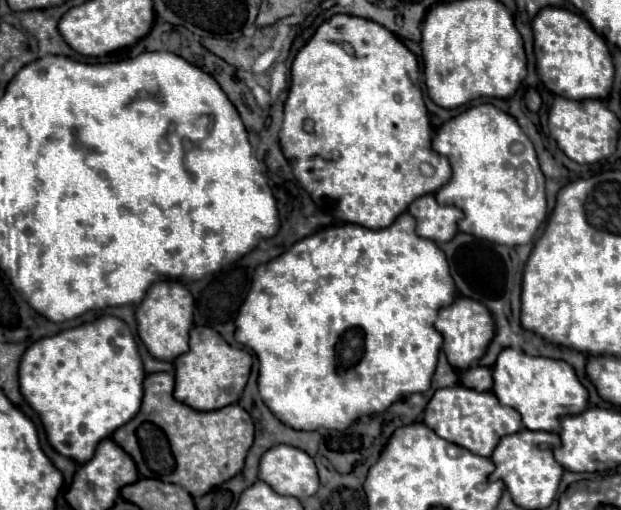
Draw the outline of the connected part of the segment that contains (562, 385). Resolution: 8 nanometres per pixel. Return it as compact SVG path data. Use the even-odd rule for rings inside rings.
M506 348L500 352L492 366L494 388L492 392L500 404L520 412L522 424L528 430L560 432L560 418L580 414L588 406L588 390L578 382L572 366L562 360L550 360L540 356L528 356L522 350Z

